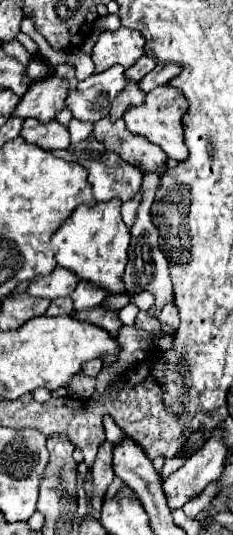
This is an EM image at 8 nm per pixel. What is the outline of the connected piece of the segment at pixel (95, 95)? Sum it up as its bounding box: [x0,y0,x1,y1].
[65,65,129,123]

